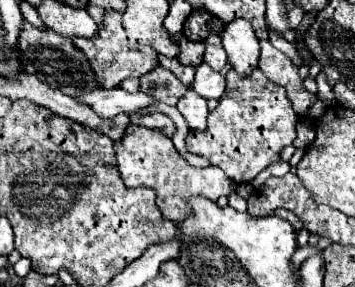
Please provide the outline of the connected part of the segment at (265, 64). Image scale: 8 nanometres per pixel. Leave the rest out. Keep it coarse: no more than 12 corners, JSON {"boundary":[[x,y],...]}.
{"boundary":[[261,41],[259,69],[285,87],[299,117],[317,95],[303,87],[299,67],[269,41]]}

